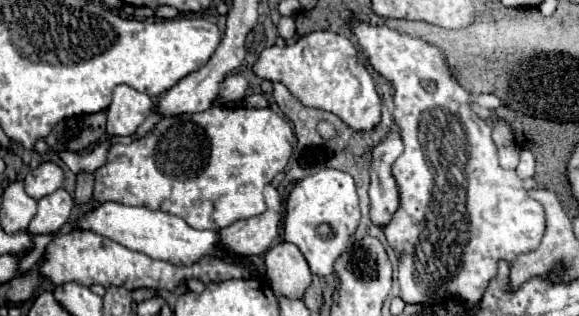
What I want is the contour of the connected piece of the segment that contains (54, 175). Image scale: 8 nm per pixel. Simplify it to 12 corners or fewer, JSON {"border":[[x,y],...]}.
{"border":[[44,162],[26,174],[30,198],[52,194],[62,186],[62,168]]}

